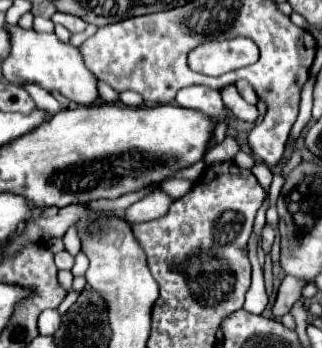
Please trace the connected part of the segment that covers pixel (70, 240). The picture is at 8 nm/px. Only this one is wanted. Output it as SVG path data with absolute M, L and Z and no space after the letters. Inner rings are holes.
M70 227L68 231L66 231L66 235L64 235L64 247L66 247L66 251L70 253L70 255L76 255L78 251L80 251L80 237L78 237L78 231L74 229L74 227Z

